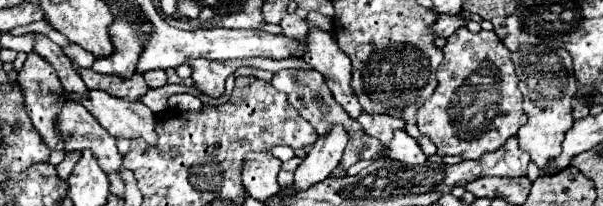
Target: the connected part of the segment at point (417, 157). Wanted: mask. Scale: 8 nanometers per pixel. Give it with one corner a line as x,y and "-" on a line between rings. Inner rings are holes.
397,130
393,140
387,146
387,156
391,160
399,160
403,164
421,164
427,160
427,156
423,154
423,150
419,148
417,140
413,136
409,136
405,130

